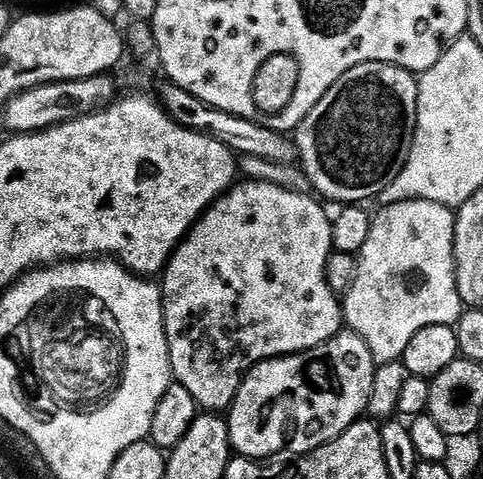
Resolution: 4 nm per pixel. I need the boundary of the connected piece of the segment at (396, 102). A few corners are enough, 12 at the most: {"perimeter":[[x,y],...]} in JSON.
{"perimeter":[[352,68],[292,137],[327,203],[366,204],[404,172],[418,78]]}

